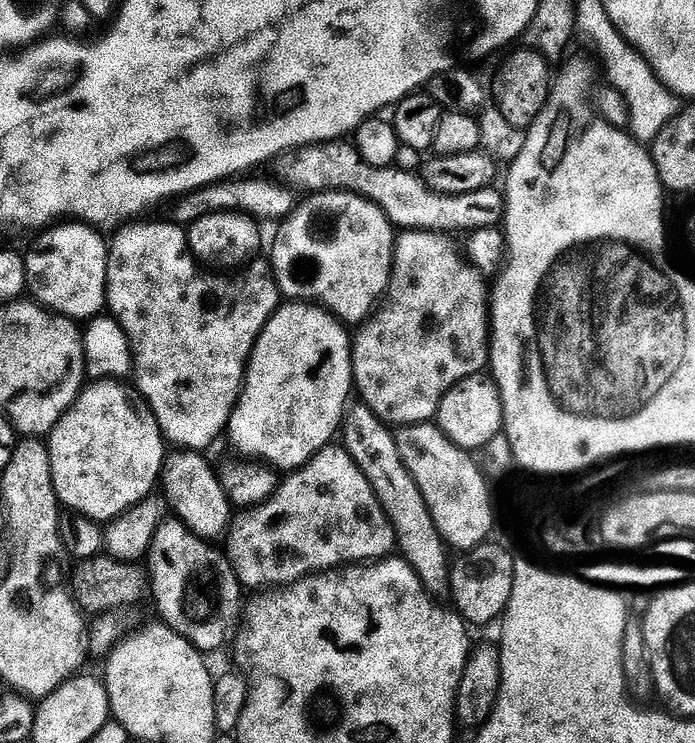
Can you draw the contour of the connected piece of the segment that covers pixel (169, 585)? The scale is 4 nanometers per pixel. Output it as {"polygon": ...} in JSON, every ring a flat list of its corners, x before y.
{"polygon":[[174,518,160,528,146,557,150,594,156,598,159,619,202,654,218,651,235,634,246,608,245,589,229,557,221,549,220,552]]}

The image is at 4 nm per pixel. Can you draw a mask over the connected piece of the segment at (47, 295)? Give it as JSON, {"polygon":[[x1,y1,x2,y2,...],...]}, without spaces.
{"polygon":[[60,222,55,226,49,227,43,231,36,240,36,245,24,256,24,265,26,266,26,274,28,275,27,291,32,292,31,299,39,304,42,308,47,308,49,312,54,312,58,316,69,316,70,319,77,322,87,322,103,313,106,308,108,298,108,249,110,247,107,239,103,240,101,233,97,229,92,228,89,224,81,224,79,222]]}

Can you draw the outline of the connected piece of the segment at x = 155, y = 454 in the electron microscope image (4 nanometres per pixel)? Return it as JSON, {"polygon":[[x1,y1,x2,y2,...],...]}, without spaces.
{"polygon":[[116,380,89,383,46,442,54,490,61,505,77,516,85,516,97,522,111,522,123,512,130,511,135,504,148,499,153,495,155,488,152,487,155,484,157,487,164,470,166,459,164,434,160,431,158,422,147,404,137,399,131,387,128,389,123,388,124,386]]}

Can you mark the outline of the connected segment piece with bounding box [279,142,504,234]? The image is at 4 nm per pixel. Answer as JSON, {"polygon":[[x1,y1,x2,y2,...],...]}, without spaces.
{"polygon":[[348,142,313,144,285,155,279,164,284,171,283,179,294,188,306,188,310,194,335,190,364,196,371,204,377,204,388,221,400,230,471,234,480,228,497,227,504,216,504,197,495,187,457,196,436,193,417,173,403,172,395,166,379,168,362,162,358,150]]}

